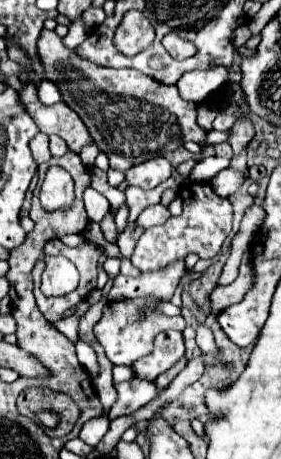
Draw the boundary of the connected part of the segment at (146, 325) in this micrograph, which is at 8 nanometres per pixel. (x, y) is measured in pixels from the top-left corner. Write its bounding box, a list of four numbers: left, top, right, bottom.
[93,297,185,365]

